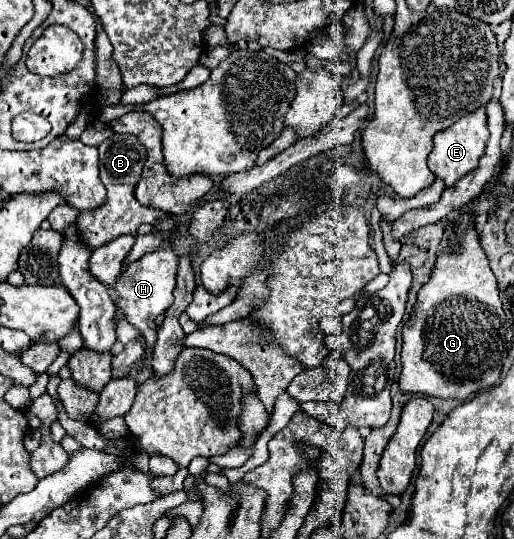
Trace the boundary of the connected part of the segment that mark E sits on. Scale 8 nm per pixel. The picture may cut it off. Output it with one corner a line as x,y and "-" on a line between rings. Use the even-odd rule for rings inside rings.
476,109
472,115
464,115
460,121
456,121
448,129
434,135
434,149
428,155
430,171
436,177
440,177
446,183
446,187
452,187
456,181
460,181
462,177
466,177
478,167
480,157
486,151
488,137
490,137
490,131
488,131
484,109

